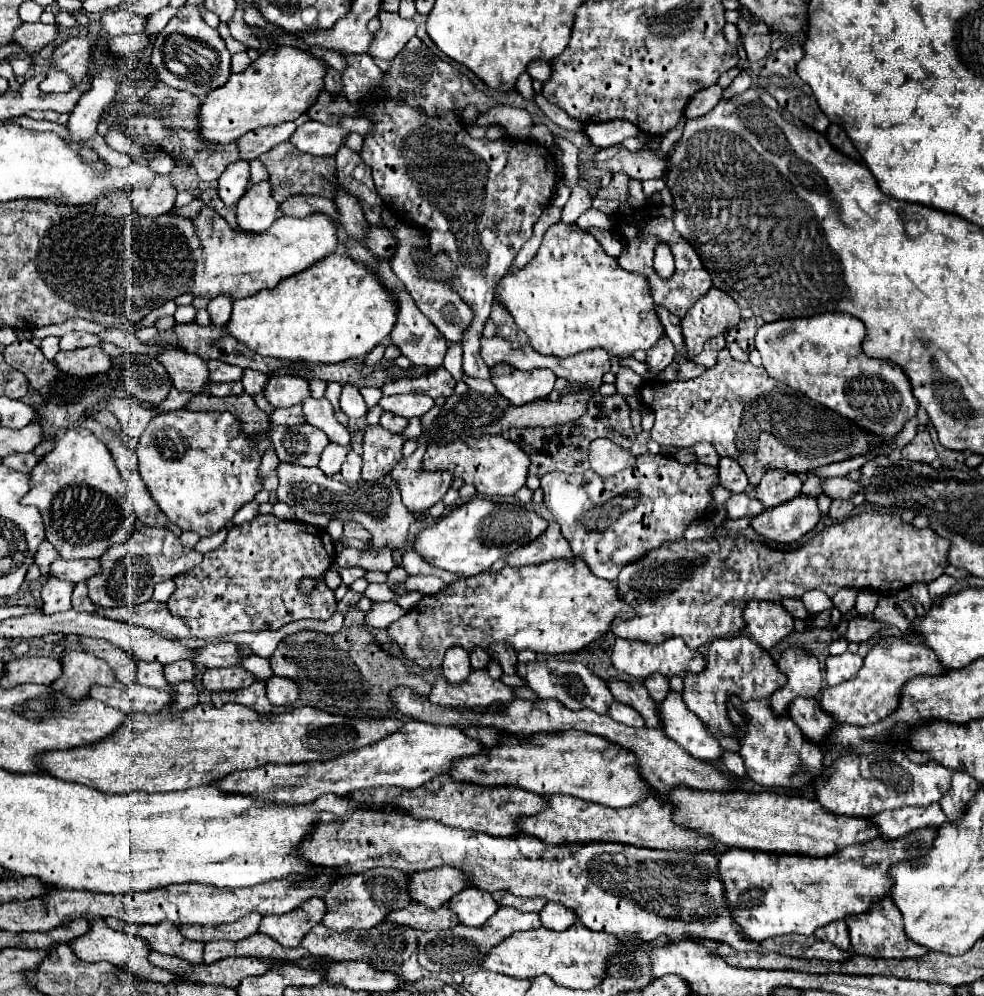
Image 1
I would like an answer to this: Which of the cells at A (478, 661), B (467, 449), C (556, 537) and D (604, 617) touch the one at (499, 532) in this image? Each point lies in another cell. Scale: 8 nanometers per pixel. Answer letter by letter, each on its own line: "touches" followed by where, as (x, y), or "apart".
A: apart
B: touches (491, 498)
C: touches (527, 543)
D: touches (475, 574)

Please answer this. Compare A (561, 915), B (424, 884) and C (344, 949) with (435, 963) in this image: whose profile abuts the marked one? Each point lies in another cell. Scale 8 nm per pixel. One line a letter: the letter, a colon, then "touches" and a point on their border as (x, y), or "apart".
A: touches (539, 919)
B: apart
C: touches (417, 942)

